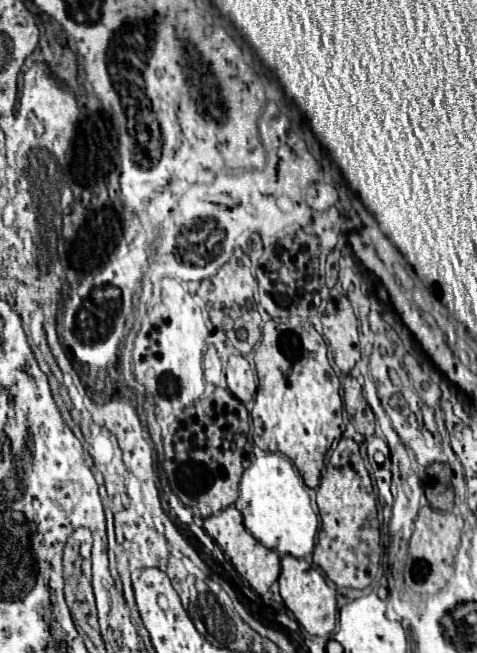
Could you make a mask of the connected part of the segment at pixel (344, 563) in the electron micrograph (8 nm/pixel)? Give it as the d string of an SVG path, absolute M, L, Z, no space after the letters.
M343 437L331 457L327 457L321 485L317 487L317 505L321 531L313 551L313 563L317 563L337 587L365 589L379 571L383 551L371 477L359 455L359 445L353 439Z

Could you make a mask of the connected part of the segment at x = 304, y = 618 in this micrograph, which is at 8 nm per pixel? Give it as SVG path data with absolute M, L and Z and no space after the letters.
M285 555L281 559L281 575L279 575L279 587L285 607L295 615L301 627L305 627L315 637L327 637L335 629L337 621L337 599L335 589L327 585L325 575L309 561L297 559L291 555Z

